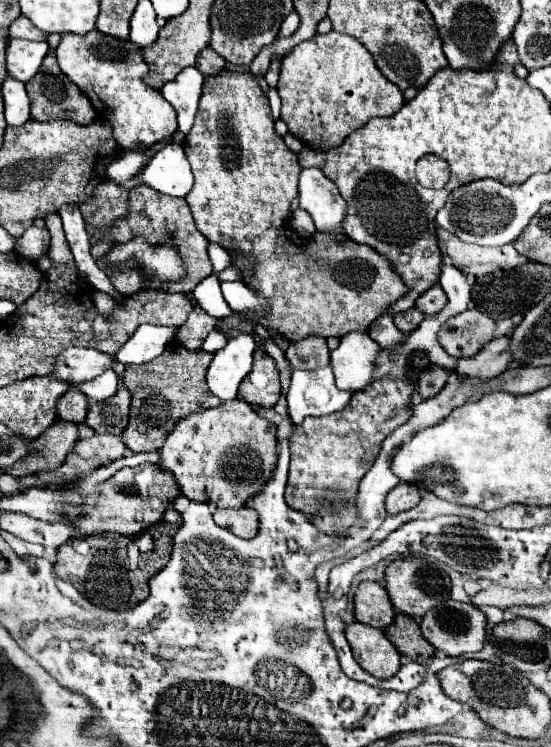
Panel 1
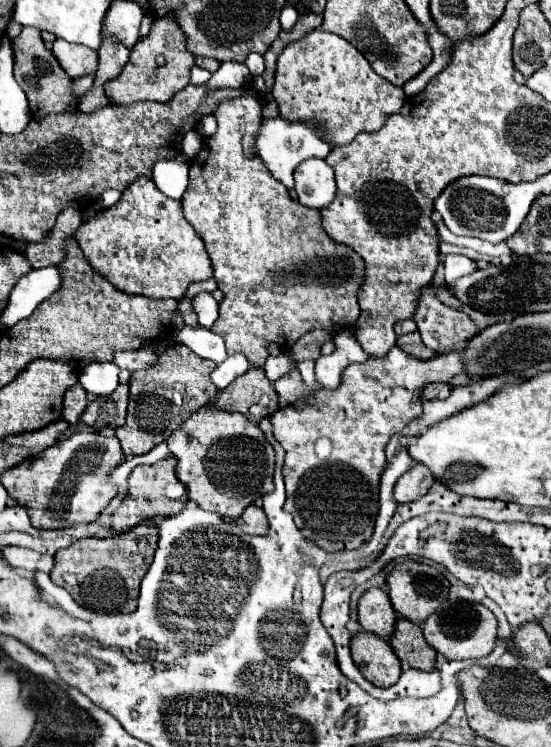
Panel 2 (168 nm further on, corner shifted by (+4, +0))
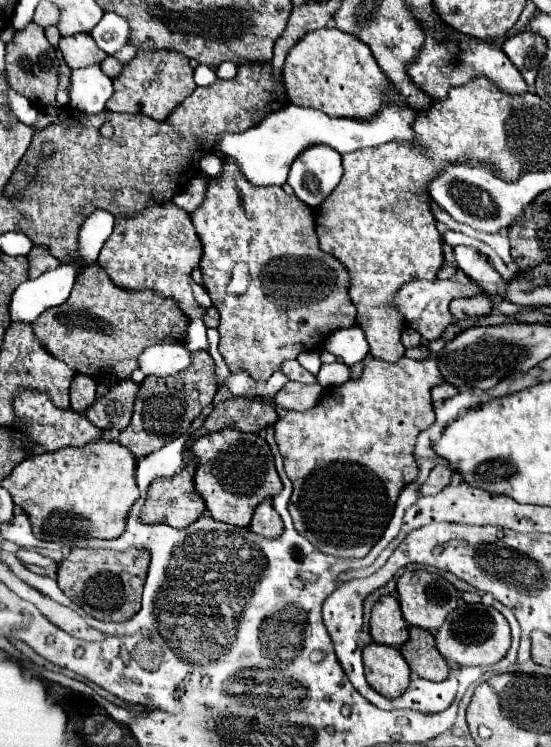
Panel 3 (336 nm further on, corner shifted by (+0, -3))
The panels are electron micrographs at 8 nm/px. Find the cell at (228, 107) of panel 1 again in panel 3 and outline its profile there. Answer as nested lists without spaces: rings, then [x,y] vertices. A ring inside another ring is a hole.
[[[223,160],[223,172],[210,178],[201,206],[191,214],[203,244],[203,284],[221,314],[219,354],[229,370],[247,370],[255,380],[267,380],[279,364],[301,352],[319,350],[327,336],[339,328],[355,326],[357,310],[349,298],[349,272],[333,256],[319,248],[315,216],[299,198],[287,196],[281,186],[253,188],[247,184],[235,160]]]

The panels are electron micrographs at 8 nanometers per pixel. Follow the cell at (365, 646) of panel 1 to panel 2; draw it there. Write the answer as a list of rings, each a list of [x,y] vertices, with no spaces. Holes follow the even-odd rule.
[[[367,631],[351,639],[351,655],[361,675],[377,687],[391,687],[399,681],[401,665],[391,645]]]

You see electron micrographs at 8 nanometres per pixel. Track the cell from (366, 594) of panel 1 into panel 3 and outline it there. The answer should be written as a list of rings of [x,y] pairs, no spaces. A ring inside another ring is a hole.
[[[381,596],[373,604],[369,628],[371,628],[373,640],[379,642],[379,644],[399,648],[399,644],[405,644],[407,638],[409,638],[407,624],[401,616],[399,602],[393,596]]]

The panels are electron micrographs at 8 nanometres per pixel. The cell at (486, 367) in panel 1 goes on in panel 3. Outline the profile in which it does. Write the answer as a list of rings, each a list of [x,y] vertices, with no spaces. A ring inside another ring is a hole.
[[[367,356],[363,364],[365,368],[359,378],[325,390],[315,408],[303,412],[289,410],[275,424],[275,442],[285,458],[285,472],[293,482],[289,512],[295,530],[317,550],[341,558],[367,556],[383,536],[401,488],[417,476],[413,460],[415,438],[435,420],[429,390],[443,382],[437,360],[419,362],[403,356],[397,362],[383,362]]]

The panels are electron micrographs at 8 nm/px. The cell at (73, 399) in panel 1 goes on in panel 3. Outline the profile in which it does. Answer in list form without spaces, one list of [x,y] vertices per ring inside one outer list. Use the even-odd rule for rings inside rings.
[[[77,374],[71,382],[71,410],[83,414],[95,402],[95,388],[97,388],[95,378]]]

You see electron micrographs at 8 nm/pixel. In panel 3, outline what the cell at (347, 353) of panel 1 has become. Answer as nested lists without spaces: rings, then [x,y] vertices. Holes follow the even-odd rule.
[[[333,362],[333,364],[323,364],[319,374],[317,374],[317,382],[323,388],[331,388],[331,386],[341,386],[343,382],[347,382],[351,378],[351,368],[343,362]]]

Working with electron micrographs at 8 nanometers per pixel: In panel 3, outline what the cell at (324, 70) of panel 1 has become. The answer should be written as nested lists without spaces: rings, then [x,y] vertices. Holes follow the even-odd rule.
[[[323,28],[305,34],[287,54],[283,82],[289,102],[309,106],[335,118],[369,120],[383,108],[389,78],[377,66],[373,54],[351,34],[337,28]]]

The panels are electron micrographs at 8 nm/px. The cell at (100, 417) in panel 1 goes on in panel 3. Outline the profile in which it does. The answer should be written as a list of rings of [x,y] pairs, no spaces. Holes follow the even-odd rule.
[[[121,380],[117,382],[103,398],[95,400],[85,416],[101,430],[125,430],[131,422],[131,412],[133,412],[133,400],[137,394],[139,386],[135,382]]]

